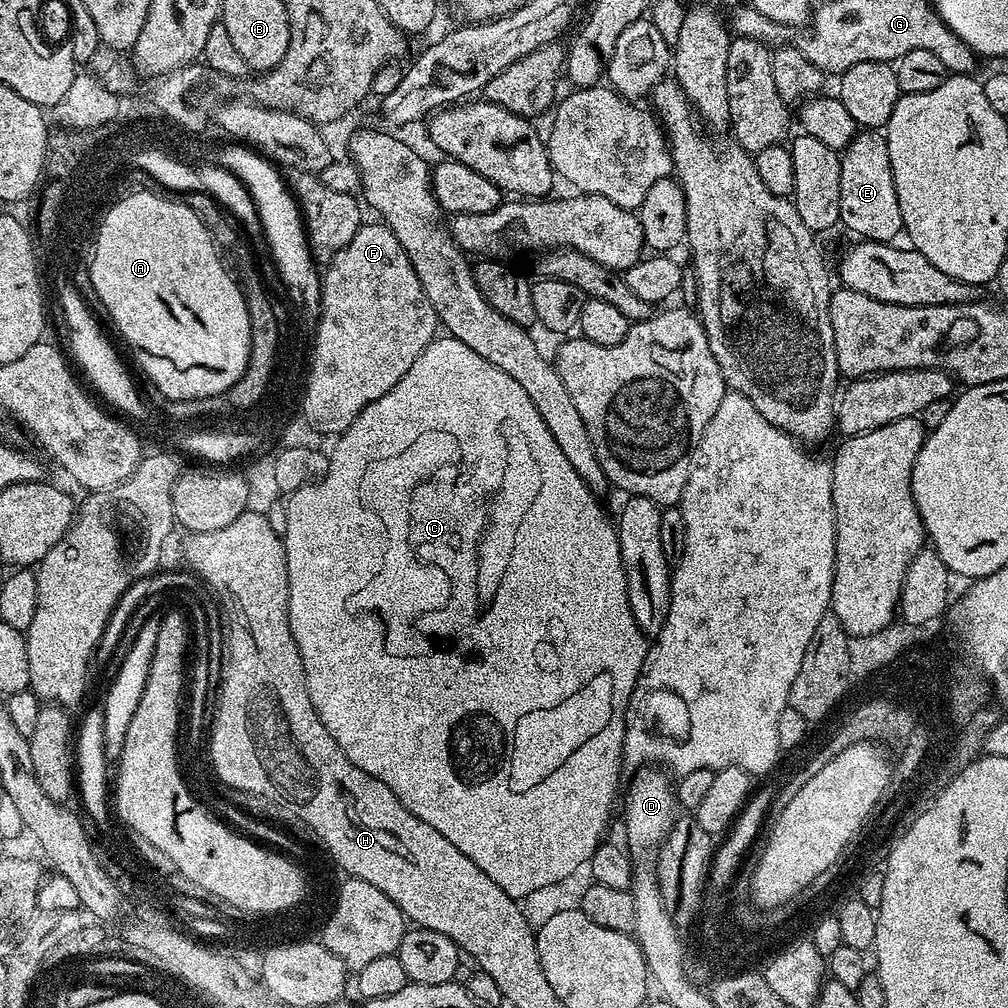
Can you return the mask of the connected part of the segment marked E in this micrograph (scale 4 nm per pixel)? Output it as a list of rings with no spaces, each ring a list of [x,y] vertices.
[[[860,130],[857,131],[856,137],[850,141],[848,144],[848,147],[844,149],[841,157],[840,157],[840,169],[842,170],[842,198],[840,199],[840,224],[843,225],[843,227],[848,227],[850,231],[853,232],[854,235],[853,237],[856,238],[863,238],[865,240],[878,240],[881,242],[892,242],[895,241],[897,238],[895,237],[896,235],[901,235],[901,233],[904,232],[904,223],[902,222],[902,206],[898,206],[898,190],[894,190],[894,174],[890,170],[890,150],[888,149],[888,141],[885,139],[883,135],[879,131],[876,130]]]

